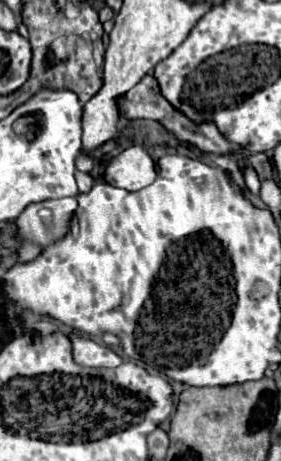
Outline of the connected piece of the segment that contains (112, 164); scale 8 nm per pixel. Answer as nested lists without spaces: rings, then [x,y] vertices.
[[[132,146],[110,158],[110,162],[106,164],[104,180],[110,186],[130,192],[142,190],[156,180],[156,166],[144,148]]]

